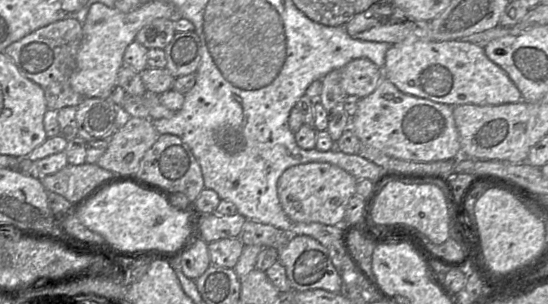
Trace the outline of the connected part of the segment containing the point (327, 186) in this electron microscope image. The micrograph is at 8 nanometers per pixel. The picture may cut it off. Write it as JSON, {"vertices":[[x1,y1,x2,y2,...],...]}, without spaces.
{"vertices":[[310,162,286,169,277,182,283,211,294,222,341,226,346,206,356,195,358,180,344,169,328,162]]}

